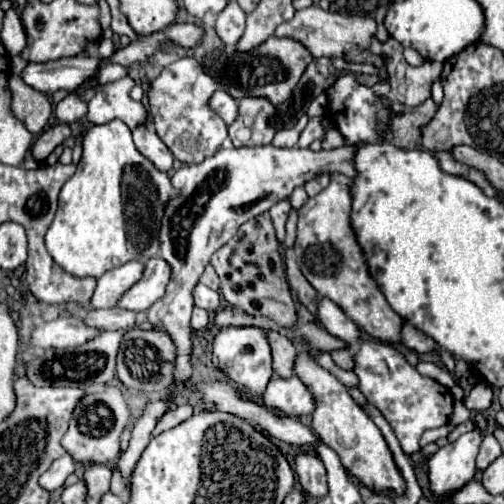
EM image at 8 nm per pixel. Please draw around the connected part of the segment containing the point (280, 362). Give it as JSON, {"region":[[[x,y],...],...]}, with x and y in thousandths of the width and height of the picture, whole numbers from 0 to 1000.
{"region":[[[534,657],[534,685],[542,696],[542,736],[558,748],[577,748],[585,740],[589,688],[581,677],[550,657]]]}

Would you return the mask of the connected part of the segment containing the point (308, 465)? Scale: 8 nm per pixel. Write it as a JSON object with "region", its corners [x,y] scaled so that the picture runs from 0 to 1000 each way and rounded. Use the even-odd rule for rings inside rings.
{"region":[[[625,895],[593,899],[585,911],[585,935],[593,942],[597,966],[617,986],[645,986],[649,982],[649,938],[637,919],[637,911],[625,903]]]}

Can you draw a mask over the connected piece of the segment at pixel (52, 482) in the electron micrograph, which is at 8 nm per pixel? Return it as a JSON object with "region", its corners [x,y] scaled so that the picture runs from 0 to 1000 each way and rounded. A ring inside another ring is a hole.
{"region":[[[129,899],[121,911],[105,915],[105,923],[77,946],[77,962],[89,974],[109,974],[117,966],[125,966],[129,950],[149,935],[149,915],[137,899]]]}

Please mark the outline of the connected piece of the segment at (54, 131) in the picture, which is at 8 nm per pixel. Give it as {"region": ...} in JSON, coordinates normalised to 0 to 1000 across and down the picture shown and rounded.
{"region":[[[117,244],[117,248],[109,248],[109,252],[89,256],[89,260],[77,268],[77,276],[69,280],[69,288],[62,292],[65,315],[69,315],[73,323],[89,319],[89,315],[105,304],[105,296],[109,296],[113,288],[121,288],[137,268],[141,268],[141,256],[137,256],[133,244]]]}

